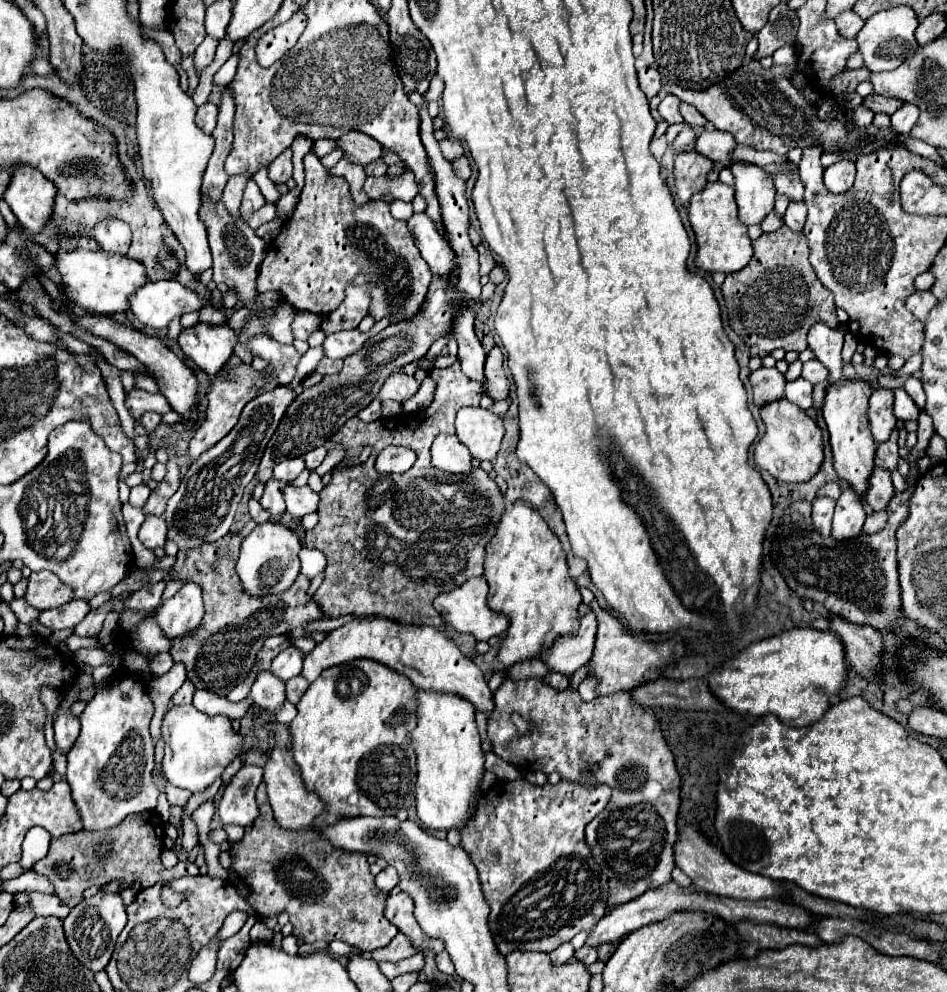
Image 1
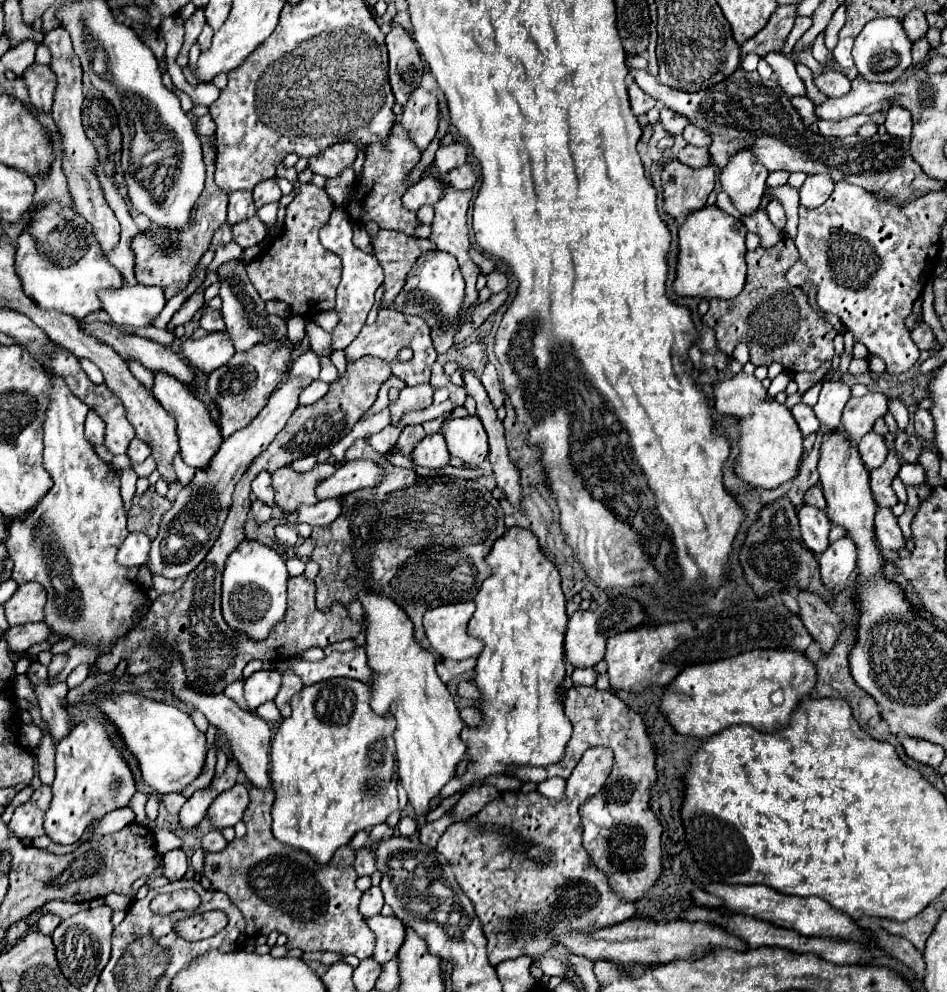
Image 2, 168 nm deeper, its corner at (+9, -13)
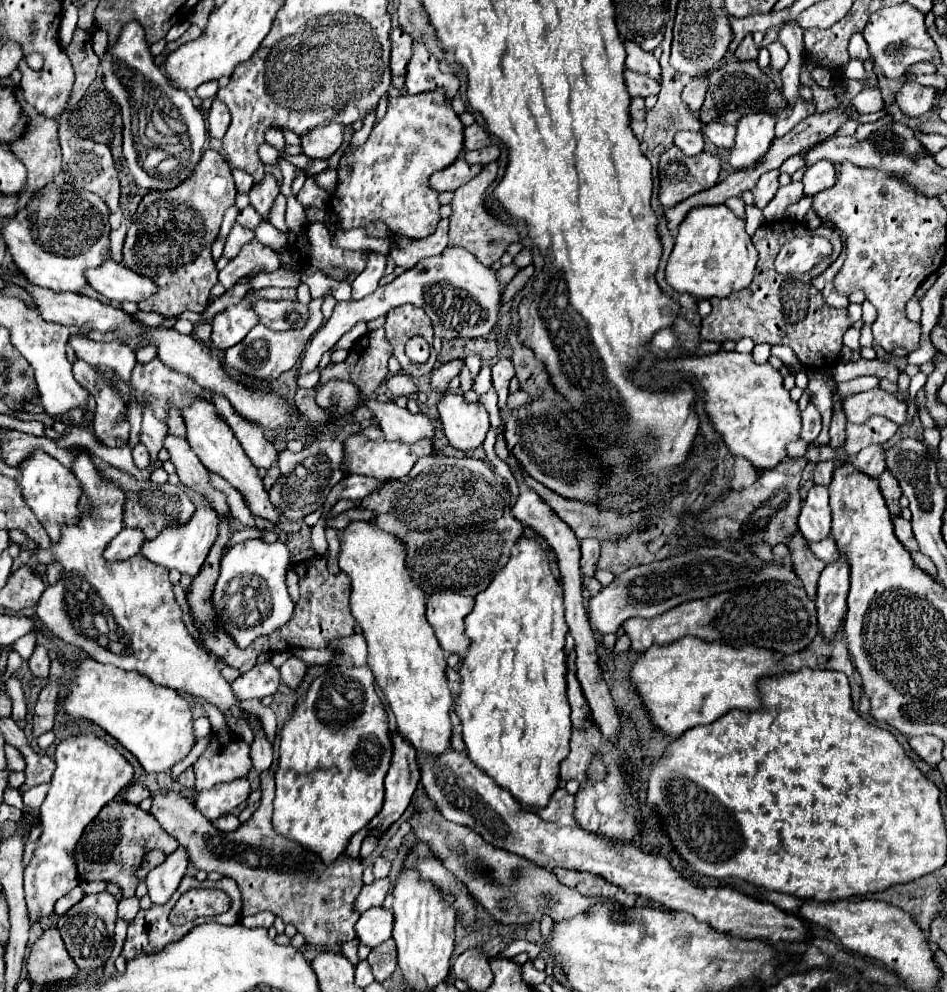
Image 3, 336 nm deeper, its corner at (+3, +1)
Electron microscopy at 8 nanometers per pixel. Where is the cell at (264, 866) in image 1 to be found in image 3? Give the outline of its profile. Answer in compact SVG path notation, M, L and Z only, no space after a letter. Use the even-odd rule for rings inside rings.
M260 773L262 799L254 815L232 833L222 833L212 821L206 821L198 809L178 793L152 795L154 805L150 813L158 819L162 829L178 839L188 851L190 861L204 871L218 871L224 877L232 877L244 899L242 915L256 915L270 911L282 917L284 923L296 925L298 933L306 937L306 943L318 947L334 947L344 941L356 939L354 925L360 913L354 909L354 901L362 891L364 863L360 857L342 855L334 863L326 865L316 853L298 845L296 841L276 833L272 825L272 799L274 799L274 773Z

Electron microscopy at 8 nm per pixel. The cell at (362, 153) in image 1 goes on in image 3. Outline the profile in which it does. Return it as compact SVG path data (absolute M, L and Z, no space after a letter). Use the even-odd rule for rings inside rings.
M330 123L326 127L318 127L302 137L302 149L312 159L328 159L336 153L336 149L344 143L344 125Z

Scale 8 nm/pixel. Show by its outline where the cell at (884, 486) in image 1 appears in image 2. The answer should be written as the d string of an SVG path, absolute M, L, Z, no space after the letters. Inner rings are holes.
M878 509L876 513L876 539L882 549L892 549L892 551L906 549L906 539L890 509Z

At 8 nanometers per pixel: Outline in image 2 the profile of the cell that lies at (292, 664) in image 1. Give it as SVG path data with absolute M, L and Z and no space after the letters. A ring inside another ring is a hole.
M256 671L244 681L244 701L250 711L256 711L262 703L276 697L282 683L278 671Z

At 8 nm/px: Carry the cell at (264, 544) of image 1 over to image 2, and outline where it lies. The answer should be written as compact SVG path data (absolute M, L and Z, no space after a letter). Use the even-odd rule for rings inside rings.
M242 541L226 559L226 567L222 573L222 617L224 621L236 629L238 633L248 635L254 641L262 641L270 635L270 631L284 619L286 615L286 581L288 571L284 559L270 547L258 541Z

